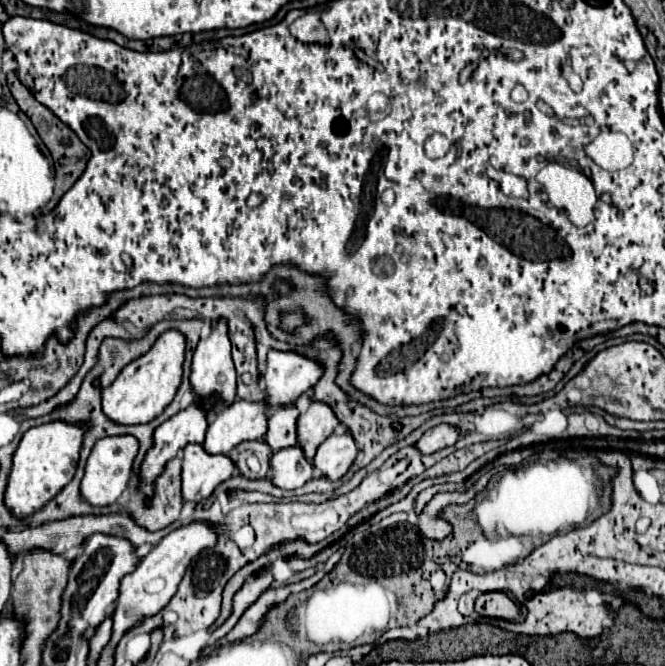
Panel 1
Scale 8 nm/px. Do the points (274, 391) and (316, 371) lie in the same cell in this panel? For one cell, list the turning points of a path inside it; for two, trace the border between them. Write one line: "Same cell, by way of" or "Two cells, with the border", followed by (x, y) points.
Same cell, by way of (295, 382)

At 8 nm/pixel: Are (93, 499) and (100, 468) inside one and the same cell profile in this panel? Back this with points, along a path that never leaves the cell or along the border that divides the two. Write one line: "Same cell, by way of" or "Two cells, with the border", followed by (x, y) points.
Same cell, by way of (95, 484)

